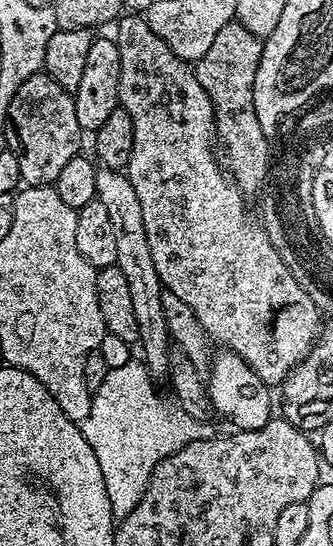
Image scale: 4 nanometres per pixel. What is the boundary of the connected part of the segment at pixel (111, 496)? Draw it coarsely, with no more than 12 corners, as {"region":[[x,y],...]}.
{"region":[[110,369],[80,423],[118,519],[165,457],[216,433]]}

